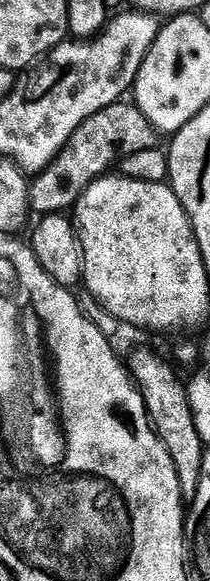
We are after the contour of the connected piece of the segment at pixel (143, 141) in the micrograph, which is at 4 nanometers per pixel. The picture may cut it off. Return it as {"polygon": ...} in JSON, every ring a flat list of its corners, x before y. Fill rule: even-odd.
{"polygon":[[119,101,108,105,104,110,88,117,88,121,84,121,84,125,80,125,80,129,76,129,76,133,72,133,70,142,64,145,60,154,40,174,33,176,30,185,31,208,39,216,66,213,69,212,69,207,70,210,77,208,80,197,88,189,88,185,103,178,113,168,110,167,113,163,115,166,121,164,123,159,132,157,136,153,155,150,159,146,158,138,160,138,160,132,154,126,154,122,133,102]]}

